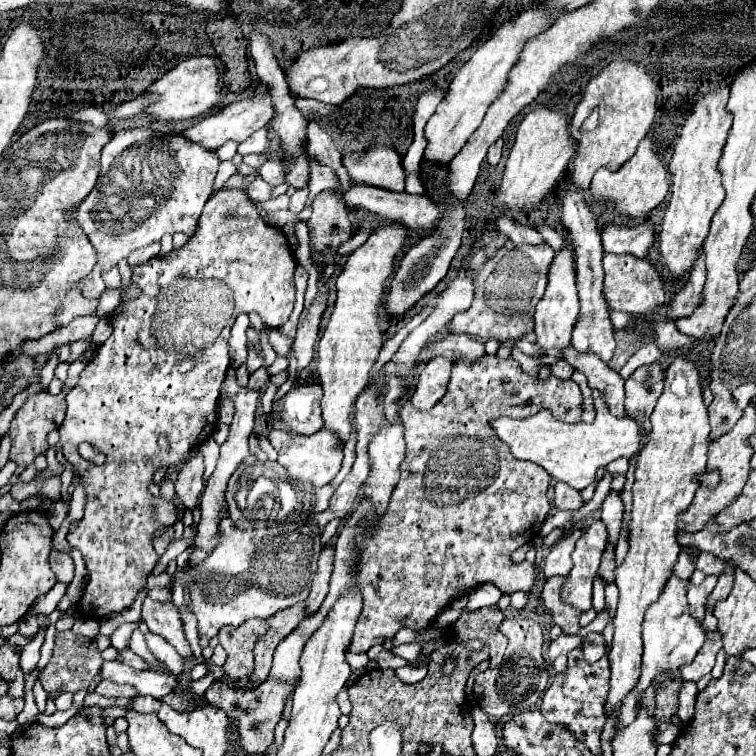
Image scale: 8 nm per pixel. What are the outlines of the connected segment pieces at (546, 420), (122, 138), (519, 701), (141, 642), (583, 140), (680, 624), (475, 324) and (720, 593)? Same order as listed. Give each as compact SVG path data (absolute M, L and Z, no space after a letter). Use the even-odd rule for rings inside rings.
M600 394L596 396L596 412L598 414L592 424L586 422L568 424L548 414L548 410L540 410L534 416L518 420L504 416L492 420L492 430L502 442L510 446L514 458L536 462L554 480L566 482L576 490L584 490L588 484L596 482L596 474L602 472L612 460L636 456L638 448L646 442L638 422L632 420L630 416L624 418L612 416Z
M124 128L102 148L100 164L102 172L94 190L74 212L98 256L92 276L76 284L88 300L100 298L104 290L102 274L132 250L148 246L164 234L186 232L192 236L196 232L202 208L212 196L212 182L220 160L216 152L204 150L182 136L160 136L150 128ZM106 190L112 190L108 192L110 196L106 196Z
M512 616L506 618L498 630L508 638L504 660L500 666L488 668L476 676L474 698L486 714L494 718L504 718L534 708L550 686L550 672L546 670L546 660L542 658L544 636L538 622L522 616Z
M134 630L134 632L132 632L130 650L132 650L136 656L140 656L142 660L146 660L148 664L152 664L152 666L156 666L156 668L164 668L164 664L162 664L160 660L156 660L154 654L146 648L146 640L144 640L144 634L142 634L140 630Z
M614 60L596 78L590 80L582 102L576 106L576 114L570 124L572 138L578 142L568 182L578 190L588 190L592 176L598 168L618 170L626 158L632 158L640 140L650 130L656 116L656 80L648 70L632 60ZM598 108L598 126L594 130L582 130L584 120Z
M672 576L668 580L664 592L660 594L660 598L646 610L646 618L642 622L642 640L644 640L642 674L636 684L636 690L632 690L632 692L628 692L628 696L624 696L624 702L620 708L620 726L632 724L632 718L636 718L636 708L642 700L642 692L654 682L654 688L656 688L656 734L652 738L658 736L658 732L660 732L658 726L662 722L670 722L670 718L678 712L678 694L680 694L680 686L684 682L680 678L680 666L692 662L692 658L702 648L704 638L706 638L702 624L698 620L694 620L688 612L686 588L688 588L686 580Z
M506 242L496 258L486 260L484 254L476 254L472 258L474 286L476 296L472 306L466 312L460 312L448 324L450 334L468 334L476 340L506 340L506 338L520 338L524 332L534 330L532 314L536 302L542 298L544 292L544 276L548 274L548 266L554 258L554 250L546 246L530 246L530 244L514 244Z
M726 566L726 570L728 570L728 574L722 574L720 578L718 578L718 584L716 584L716 588L712 590L712 594L710 594L710 598L708 598L708 606L710 606L710 610L714 608L714 604L718 602L718 600L722 600L722 598L726 598L728 594L730 594L730 590L732 590L732 584L734 584L734 568L732 566Z

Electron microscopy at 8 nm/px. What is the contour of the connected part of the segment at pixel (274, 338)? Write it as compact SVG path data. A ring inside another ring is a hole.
M278 328L272 330L270 334L269 342L277 355L284 357L289 356L293 339L285 335L282 335L279 332Z

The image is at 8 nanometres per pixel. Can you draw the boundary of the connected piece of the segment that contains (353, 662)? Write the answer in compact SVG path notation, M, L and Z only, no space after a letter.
M348 652L346 660L348 660L348 664L350 664L352 670L362 669L370 662L366 654L354 654L354 652Z

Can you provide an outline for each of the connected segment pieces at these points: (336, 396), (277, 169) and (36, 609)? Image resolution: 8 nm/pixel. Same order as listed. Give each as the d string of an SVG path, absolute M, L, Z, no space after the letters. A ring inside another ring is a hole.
M400 220L384 222L356 252L350 254L344 270L336 278L336 306L318 342L318 376L320 386L324 388L322 416L326 428L334 430L344 442L350 436L350 406L364 390L368 372L382 348L378 316L382 316L382 300L386 292L386 280L392 274L392 262L400 254L406 236L406 226Z
M276 158L276 160L266 160L260 168L260 176L270 184L270 186L278 186L284 182L284 164Z
M56 584L48 594L44 594L44 596L40 596L38 600L36 600L36 604L30 608L30 614L32 616L38 616L38 614L52 614L54 612L54 608L56 608L56 604L60 602L60 598L64 596L64 592L66 592L66 584Z

